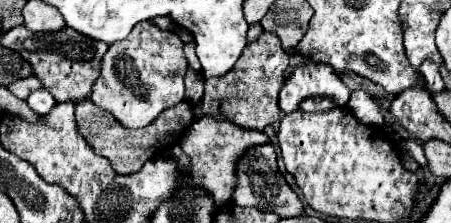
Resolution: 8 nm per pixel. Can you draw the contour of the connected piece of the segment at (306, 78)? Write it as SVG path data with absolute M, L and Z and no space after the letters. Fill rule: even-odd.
M303 60L305 68L297 68L285 82L279 94L279 108L287 114L299 110L301 100L309 96L331 96L339 106L349 100L347 86L333 74L333 68L317 64L313 60Z

